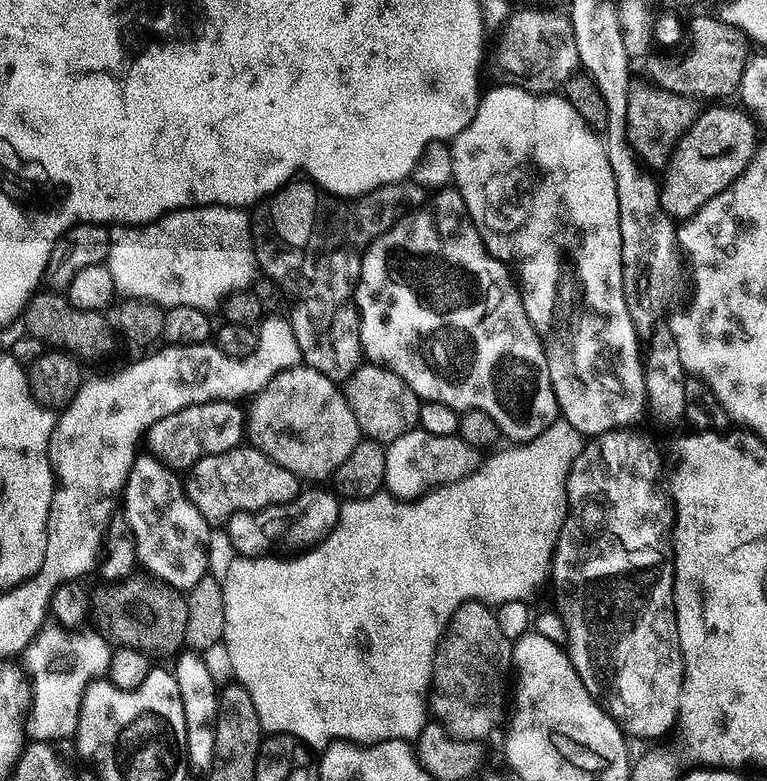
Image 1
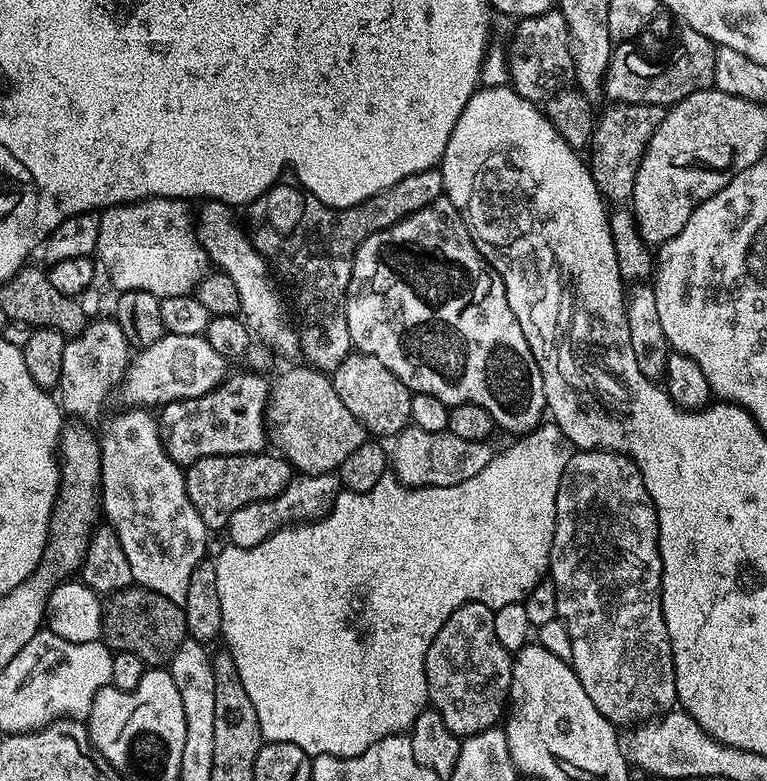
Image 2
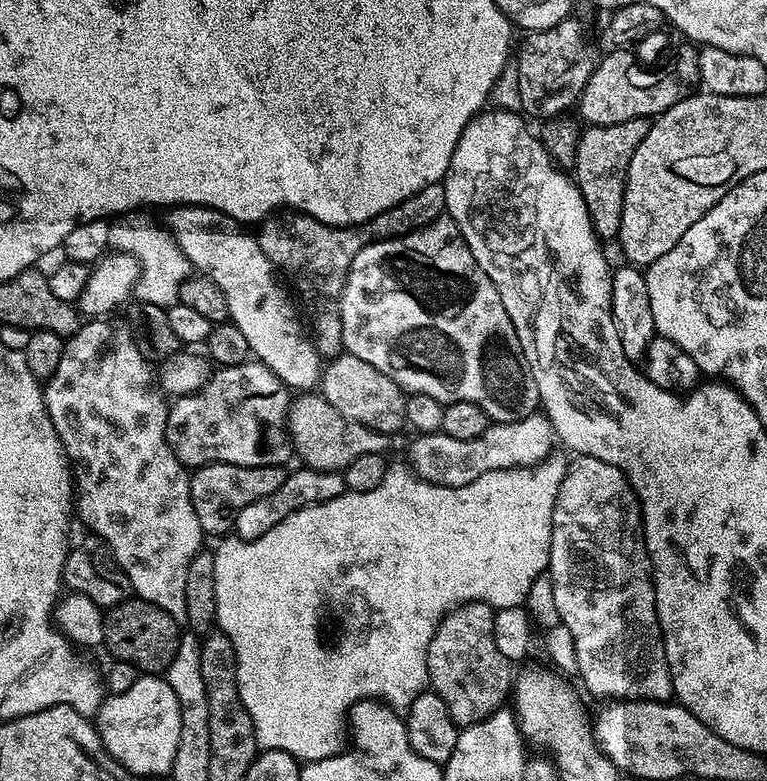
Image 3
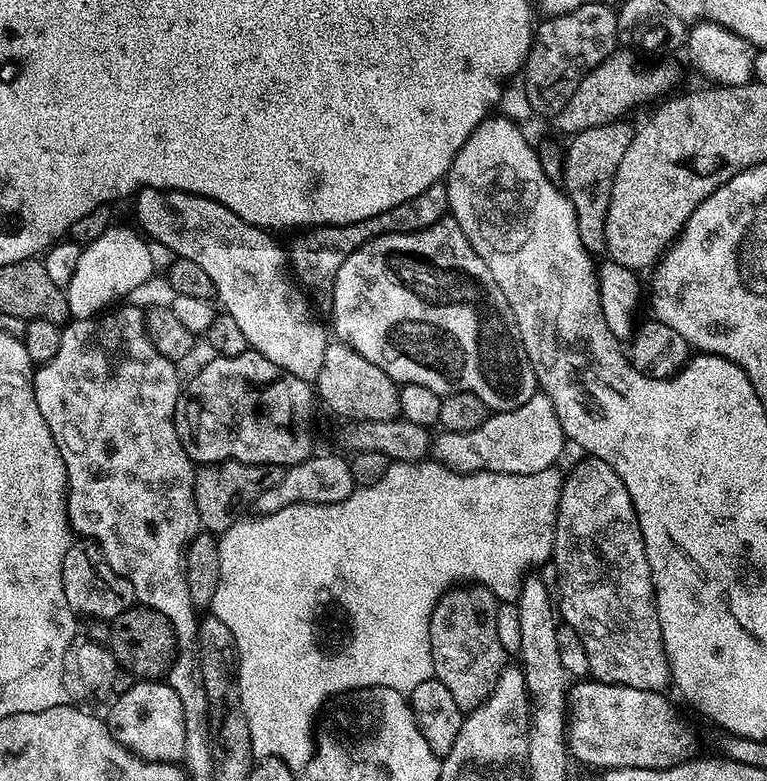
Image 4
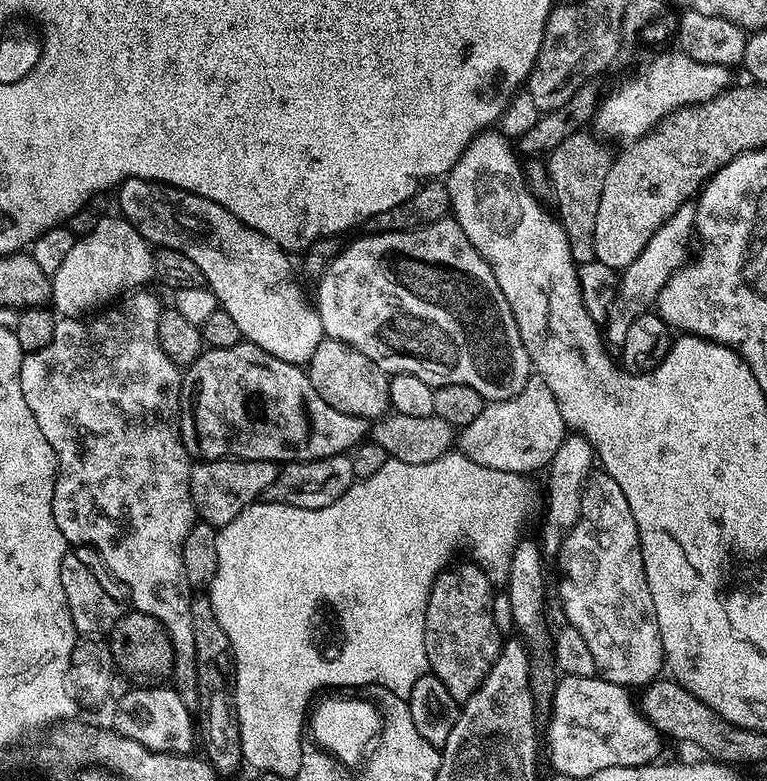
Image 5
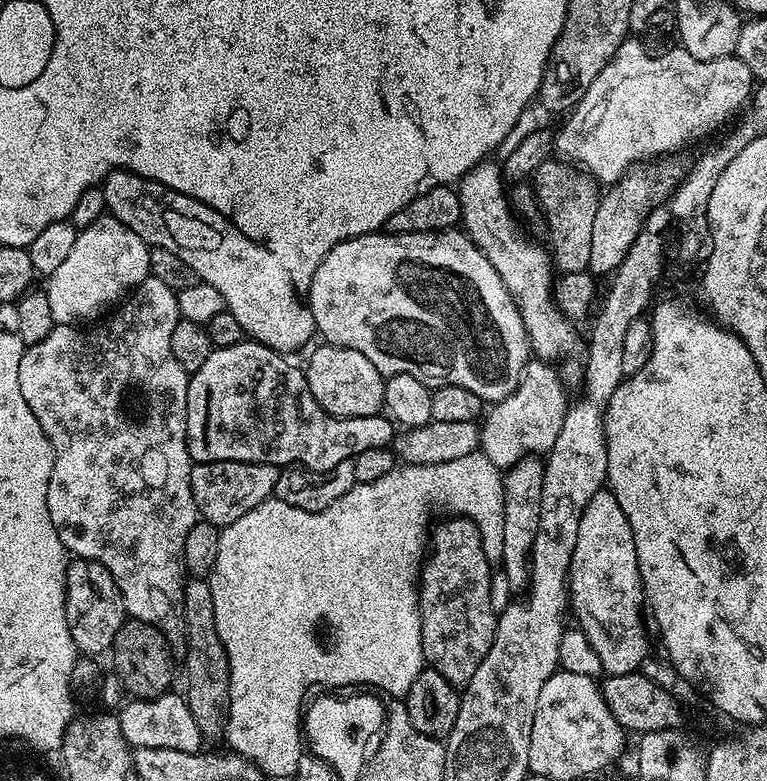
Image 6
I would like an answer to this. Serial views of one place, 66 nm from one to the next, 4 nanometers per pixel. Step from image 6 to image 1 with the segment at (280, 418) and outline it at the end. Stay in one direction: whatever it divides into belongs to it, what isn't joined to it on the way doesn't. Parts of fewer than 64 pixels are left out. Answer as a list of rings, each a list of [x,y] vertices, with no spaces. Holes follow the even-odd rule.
[[[218,400],[178,410],[177,413],[154,422],[147,431],[147,451],[173,470],[188,470],[210,454],[222,454],[226,450],[239,448],[246,440],[246,412],[240,406],[231,400]]]

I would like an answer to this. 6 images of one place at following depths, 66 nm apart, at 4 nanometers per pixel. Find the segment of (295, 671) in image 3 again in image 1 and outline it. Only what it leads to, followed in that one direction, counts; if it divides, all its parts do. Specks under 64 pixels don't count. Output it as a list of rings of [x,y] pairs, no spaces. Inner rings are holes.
[[[557,419],[557,424],[541,427],[540,433],[533,440],[513,443],[512,448],[501,447],[493,451],[492,456],[483,461],[475,472],[453,484],[444,484],[441,488],[433,488],[424,496],[415,500],[402,500],[387,490],[375,492],[373,496],[348,498],[340,505],[340,517],[334,530],[327,538],[319,541],[301,556],[292,556],[289,560],[279,560],[276,554],[266,556],[233,555],[228,569],[222,575],[220,589],[224,595],[224,639],[223,647],[228,647],[228,660],[232,663],[235,683],[241,684],[254,698],[254,710],[258,710],[260,727],[265,733],[292,736],[301,745],[309,744],[315,750],[323,749],[334,742],[334,734],[340,732],[340,684],[344,680],[360,680],[356,678],[356,670],[374,670],[374,672],[402,672],[402,670],[422,670],[422,678],[426,686],[432,686],[432,658],[440,644],[440,637],[448,621],[468,600],[477,600],[484,596],[480,603],[499,606],[515,600],[531,601],[531,596],[543,584],[547,585],[552,571],[552,555],[558,542],[558,534],[564,525],[568,513],[568,475],[574,458],[584,449],[585,437],[581,436],[570,422]]]

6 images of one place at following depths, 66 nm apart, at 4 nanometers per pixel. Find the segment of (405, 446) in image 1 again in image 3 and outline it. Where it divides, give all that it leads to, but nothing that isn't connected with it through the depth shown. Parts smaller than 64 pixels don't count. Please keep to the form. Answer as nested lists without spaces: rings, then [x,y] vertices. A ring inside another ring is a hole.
[[[532,410],[528,415],[515,420],[502,420],[489,423],[488,429],[476,438],[450,438],[445,432],[426,432],[415,437],[417,440],[408,448],[407,463],[413,472],[421,480],[429,480],[431,484],[442,484],[457,488],[470,482],[474,478],[482,478],[482,474],[494,470],[506,470],[507,468],[530,468],[532,465],[545,459],[553,453],[552,444],[557,443],[556,433],[552,430],[552,423],[543,411]]]

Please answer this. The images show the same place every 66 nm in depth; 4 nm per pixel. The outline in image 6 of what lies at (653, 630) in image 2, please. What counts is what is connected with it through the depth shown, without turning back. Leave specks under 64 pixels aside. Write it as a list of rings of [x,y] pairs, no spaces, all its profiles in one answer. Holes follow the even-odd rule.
[[[611,490],[594,494],[582,514],[582,522],[578,522],[578,542],[574,542],[574,554],[568,567],[568,602],[571,615],[576,615],[575,623],[589,639],[608,676],[630,675],[649,659],[648,632],[644,629],[644,616],[640,613],[645,611],[646,601],[638,570],[634,530],[630,530],[630,522],[626,514],[622,514],[622,506],[618,506],[618,498]]]

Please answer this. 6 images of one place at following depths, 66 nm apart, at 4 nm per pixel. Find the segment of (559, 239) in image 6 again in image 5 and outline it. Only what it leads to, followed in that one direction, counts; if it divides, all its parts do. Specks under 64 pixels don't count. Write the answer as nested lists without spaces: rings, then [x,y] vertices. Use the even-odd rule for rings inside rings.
[[[581,130],[566,138],[554,151],[547,153],[547,183],[552,186],[552,192],[556,195],[555,215],[560,224],[566,230],[566,238],[570,242],[570,254],[576,259],[577,265],[595,260],[594,254],[594,218],[598,218],[598,202],[602,199],[602,186],[606,182],[610,156],[607,156],[600,148],[592,145],[592,140],[587,136],[587,131]]]

